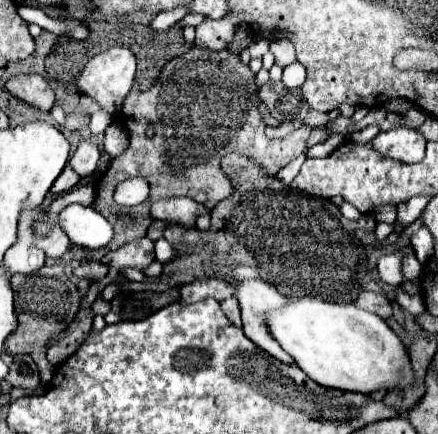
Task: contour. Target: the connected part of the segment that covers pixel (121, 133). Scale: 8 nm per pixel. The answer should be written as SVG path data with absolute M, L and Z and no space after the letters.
M111 123L105 131L105 151L111 155L111 157L119 157L125 149L127 149L127 131L123 125L119 123Z

